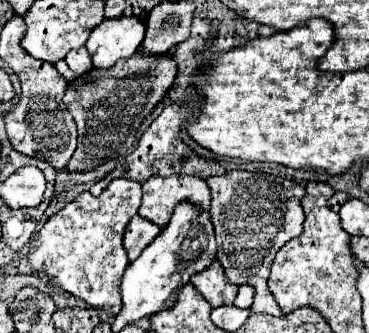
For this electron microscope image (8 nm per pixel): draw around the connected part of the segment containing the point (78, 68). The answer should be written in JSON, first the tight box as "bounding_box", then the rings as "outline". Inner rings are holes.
{"bounding_box":[65,47,89,77],"outline":[[[79,47],[79,49],[71,51],[71,53],[65,57],[65,61],[67,61],[69,69],[71,69],[73,73],[77,73],[77,77],[81,77],[83,73],[89,71],[89,53],[87,53],[85,47]]]}

